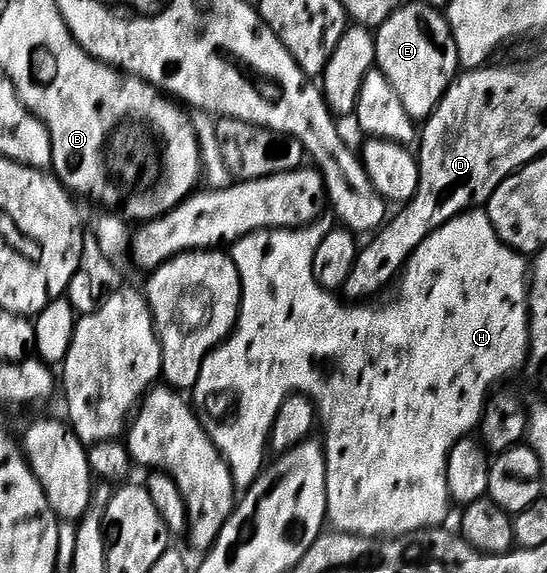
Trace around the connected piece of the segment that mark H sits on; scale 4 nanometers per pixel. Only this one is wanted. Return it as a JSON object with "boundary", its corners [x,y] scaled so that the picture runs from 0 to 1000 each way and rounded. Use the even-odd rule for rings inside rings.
{"boundary":[[[870,363],[870,365],[863,365],[863,366],[857,366],[857,368],[854,368],[854,370],[848,370],[848,372],[843,372],[843,373],[841,373],[841,375],[839,375],[839,379],[830,379],[830,380],[828,380],[828,382],[826,382],[826,384],[823,384],[823,386],[821,386],[821,387],[819,387],[819,389],[812,389],[812,391],[810,391],[810,393],[808,393],[808,394],[806,394],[806,396],[804,396],[804,398],[801,398],[801,400],[799,400],[799,401],[797,401],[797,403],[790,403],[790,410],[782,410],[782,417],[775,417],[775,424],[768,424],[768,431],[761,431],[761,438],[759,438],[759,440],[757,440],[757,442],[755,442],[755,445],[753,445],[753,447],[750,447],[750,449],[748,449],[748,452],[746,452],[746,454],[742,454],[742,468],[740,468],[740,469],[737,469],[737,471],[735,471],[735,475],[733,475],[733,478],[731,478],[731,489],[729,489],[729,490],[728,490],[728,492],[726,492],[726,497],[724,497],[724,506],[726,506],[726,504],[728,504],[728,513],[724,513],[724,515],[722,515],[722,518],[720,518],[720,520],[717,520],[717,522],[715,522],[715,525],[706,525],[706,527],[702,527],[702,529],[700,529],[700,532],[684,532],[684,531],[691,531],[691,529],[634,529],[634,527],[633,527],[633,525],[631,525],[631,524],[627,524],[627,520],[625,520],[625,518],[623,518],[623,517],[618,517],[618,515],[612,515],[612,513],[611,513],[611,511],[609,511],[609,510],[605,510],[605,506],[601,506],[601,504],[594,504],[594,503],[592,503],[592,501],[585,501],[585,494],[578,494],[578,480],[576,480],[576,478],[574,478],[574,475],[572,475],[572,473],[570,473],[570,452],[578,452],[578,431],[585,431],[585,424],[592,424],[592,410],[600,410],[600,408],[601,408],[601,407],[603,407],[603,401],[605,401],[605,398],[607,398],[607,393],[605,393],[605,387],[603,387],[603,389],[600,389],[600,387],[596,387],[596,382],[583,382],[583,384],[580,384],[580,386],[572,386],[572,387],[570,387],[570,391],[567,391],[567,393],[554,393],[554,394],[552,394],[552,398],[548,398],[548,400],[477,400],[477,403],[473,403],[473,405],[472,405],[472,407],[455,407],[455,410],[452,410],[452,412],[450,412],[450,414],[442,414],[442,415],[441,415],[441,417],[437,417],[437,419],[435,419],[435,421],[430,421],[430,422],[428,422],[428,426],[426,426],[426,428],[422,428],[422,429],[419,429],[419,435],[417,435],[417,445],[419,445],[419,447],[420,447],[420,450],[424,450],[424,452],[426,452],[426,454],[428,454],[428,457],[430,457],[430,459],[431,459],[431,466],[433,466],[433,468],[435,468],[435,471],[437,471],[437,473],[439,473],[439,494],[441,494],[441,496],[442,496],[442,527],[441,527],[441,529],[439,529],[439,543],[437,543],[437,545],[435,545],[435,562],[431,562],[431,564],[430,564],[430,565],[428,565],[428,574],[426,574],[426,576],[424,576],[424,578],[422,578],[422,581],[420,581],[420,586],[419,586],[419,588],[415,588],[415,590],[413,590],[413,593],[411,593],[411,595],[408,595],[408,597],[406,597],[406,600],[402,600],[402,602],[397,602],[397,604],[395,604],[395,607],[391,607],[391,609],[389,609],[389,613],[388,613],[388,614],[386,614],[386,616],[382,616],[382,618],[380,618],[380,620],[378,620],[378,621],[377,621],[377,625],[375,625],[375,627],[373,627],[373,640],[366,640],[366,661],[364,661],[364,663],[362,663],[362,667],[358,667],[358,670],[356,670],[356,672],[355,672],[355,675],[353,675],[353,681],[351,681],[351,700],[353,700],[353,705],[355,705],[355,707],[356,707],[356,709],[358,709],[358,714],[360,714],[360,719],[362,719],[362,721],[364,721],[364,723],[367,723],[367,726],[369,726],[369,728],[371,728],[371,729],[375,729],[375,735],[373,735],[373,740],[375,740],[375,743],[377,743],[377,752],[378,752],[378,756],[382,756],[382,759],[384,759],[384,764],[388,764],[388,766],[389,766],[389,768],[391,768],[391,778],[393,778],[393,780],[397,780],[397,782],[399,782],[399,785],[402,785],[402,789],[404,789],[404,791],[406,791],[406,799],[410,799],[410,801],[411,801],[411,803],[413,803],[413,806],[415,806],[415,808],[417,808],[417,815],[419,815],[419,817],[420,817],[420,820],[422,820],[422,822],[424,822],[424,836],[426,836],[426,838],[428,838],[428,850],[430,850],[430,855],[435,855],[435,857],[448,857],[448,855],[452,855],[452,853],[455,853],[455,850],[457,850],[457,846],[459,846],[459,845],[461,845],[461,843],[468,843],[468,836],[470,836],[470,834],[472,834],[472,832],[473,832],[473,831],[475,831],[475,827],[479,827],[479,820],[481,820],[481,817],[483,817],[483,813],[484,813],[484,812],[486,812],[486,810],[488,810],[488,805],[490,805],[490,796],[488,796],[488,798],[486,798],[486,791],[488,791],[488,792],[490,792],[490,778],[492,778],[492,775],[494,775],[494,747],[495,747],[495,745],[497,745],[497,743],[501,743],[501,740],[503,740],[503,738],[505,738],[505,724],[506,724],[506,723],[508,723],[508,719],[510,719],[510,717],[512,717],[512,710],[514,710],[514,709],[516,709],[516,705],[519,705],[519,702],[523,702],[523,695],[525,695],[525,693],[536,693],[536,691],[539,691],[539,689],[558,689],[558,691],[561,691],[561,693],[565,693],[565,695],[567,695],[567,698],[569,698],[569,700],[572,700],[572,702],[574,702],[574,712],[576,712],[576,716],[578,716],[578,721],[580,721],[580,726],[581,726],[581,728],[583,728],[583,729],[585,729],[585,735],[587,735],[587,740],[589,740],[589,735],[590,735],[590,738],[592,738],[592,740],[596,740],[596,742],[598,742],[598,745],[600,745],[600,747],[603,747],[603,777],[601,777],[601,770],[600,770],[600,824],[601,824],[601,829],[603,829],[603,834],[601,834],[601,836],[600,836],[600,878],[598,878],[598,880],[596,880],[596,901],[598,901],[598,904],[600,904],[600,909],[601,909],[601,914],[603,914],[603,916],[605,916],[605,918],[609,918],[609,921],[611,921],[611,923],[612,923],[612,925],[616,925],[616,928],[620,928],[620,930],[647,930],[647,932],[651,932],[651,935],[654,935],[654,937],[687,937],[687,939],[693,939],[693,941],[711,941],[711,939],[717,939],[717,937],[737,937],[737,935],[739,935],[739,934],[746,934],[746,932],[748,932],[748,930],[759,930],[759,928],[761,928],[761,927],[768,927],[768,925],[770,925],[770,923],[799,923],[799,921],[803,921],[803,920],[808,920],[808,918],[814,918],[814,916],[815,916],[815,914],[817,914],[817,911],[815,911],[815,901],[819,901],[819,899],[821,899],[821,895],[823,895],[823,888],[824,888],[824,890],[826,890],[826,876],[824,876],[824,871],[823,871],[823,859],[821,859],[821,857],[819,857],[819,829],[817,829],[817,827],[815,827],[815,824],[817,824],[817,822],[819,822],[819,794],[821,794],[821,792],[823,792],[823,789],[824,789],[824,787],[826,787],[826,780],[834,780],[834,773],[835,773],[835,771],[837,771],[837,770],[843,770],[843,768],[846,768],[846,766],[852,766],[852,764],[857,764],[857,763],[859,763],[859,761],[861,761],[861,757],[865,757],[865,756],[859,756],[859,754],[863,754],[863,752],[865,752],[865,749],[867,749],[867,754],[868,754],[868,750],[872,750],[872,749],[874,749],[874,747],[876,747],[876,743],[879,743],[879,738],[881,738],[881,721],[883,721],[883,719],[885,719],[885,717],[887,717],[887,714],[888,714],[888,703],[890,703],[890,700],[894,700],[894,698],[896,698],[896,689],[898,689],[898,686],[901,686],[901,684],[905,684],[905,681],[909,681],[909,679],[910,679],[910,677],[912,677],[912,674],[916,674],[916,672],[910,672],[910,670],[914,670],[914,668],[916,668],[916,665],[925,665],[925,663],[929,663],[929,661],[931,661],[931,658],[932,658],[932,656],[936,656],[936,654],[938,654],[938,651],[947,651],[947,649],[951,649],[951,647],[952,647],[952,644],[954,644],[954,635],[958,635],[958,634],[960,634],[960,635],[963,635],[963,630],[965,630],[965,625],[967,625],[967,621],[969,621],[969,471],[967,471],[967,468],[965,468],[965,455],[963,455],[963,450],[962,450],[962,449],[960,449],[960,447],[956,447],[956,443],[951,443],[951,442],[947,442],[947,440],[943,440],[943,436],[941,436],[941,435],[938,435],[938,433],[936,433],[936,431],[929,431],[929,429],[927,429],[927,428],[923,428],[923,426],[921,426],[921,424],[920,424],[920,422],[918,422],[918,419],[916,419],[916,417],[914,417],[914,410],[907,410],[907,403],[905,403],[905,401],[903,401],[903,398],[901,398],[901,396],[899,396],[899,382],[898,382],[898,380],[896,380],[896,377],[892,377],[892,375],[890,375],[890,373],[888,373],[888,372],[887,372],[887,368],[883,368],[883,366],[881,366],[881,365],[879,365],[879,363]]]}

